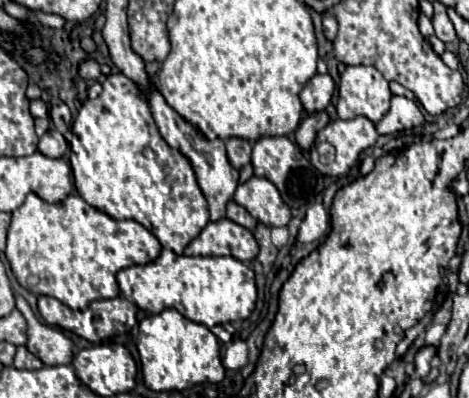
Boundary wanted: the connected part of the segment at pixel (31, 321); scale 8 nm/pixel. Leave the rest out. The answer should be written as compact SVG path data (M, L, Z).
M16 295L16 309L28 323L28 351L46 365L68 365L72 361L72 341L56 327L40 323L24 297Z

